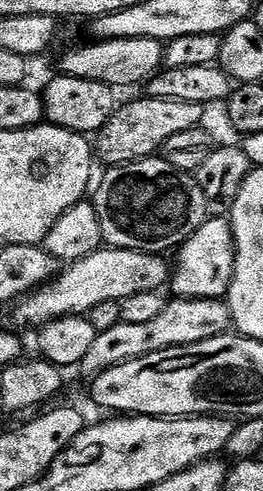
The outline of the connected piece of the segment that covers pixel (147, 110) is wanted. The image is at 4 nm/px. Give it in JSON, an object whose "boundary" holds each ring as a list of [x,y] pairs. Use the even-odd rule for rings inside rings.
{"boundary":[[[142,97],[132,103],[120,106],[109,117],[108,121],[93,139],[93,151],[104,159],[104,164],[132,163],[135,159],[146,159],[154,156],[169,137],[182,131],[189,131],[200,126],[200,104],[178,103],[175,99],[152,99]]]}

